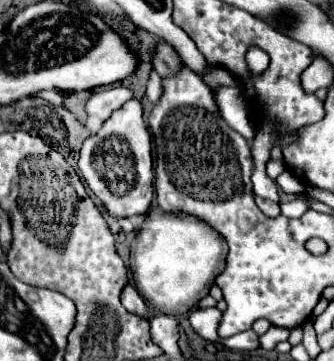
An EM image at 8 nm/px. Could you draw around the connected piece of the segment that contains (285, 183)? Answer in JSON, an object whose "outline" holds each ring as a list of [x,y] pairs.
{"outline":[[[284,171],[282,175],[278,175],[276,183],[278,183],[278,187],[280,187],[282,191],[286,191],[286,193],[292,193],[292,195],[294,195],[294,193],[304,193],[302,181],[296,179],[296,175],[292,175],[290,171]]]}

